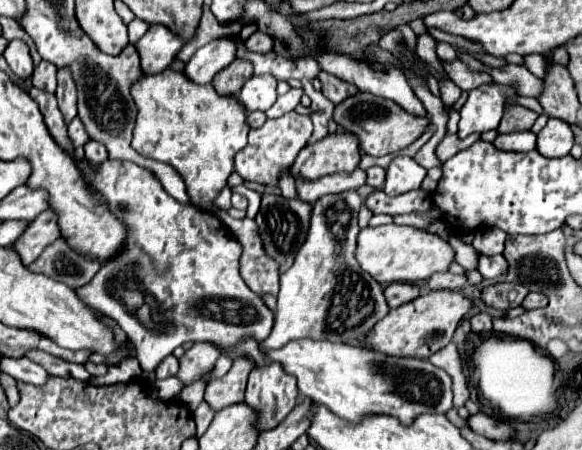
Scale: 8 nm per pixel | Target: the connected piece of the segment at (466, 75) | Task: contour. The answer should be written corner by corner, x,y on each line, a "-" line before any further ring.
454,58
452,62
446,62
446,60
440,60
444,72
448,74
448,78
460,88
460,90
466,90
470,92
472,88
478,88
482,84
494,84
492,76
488,72
474,72
470,70
460,58

